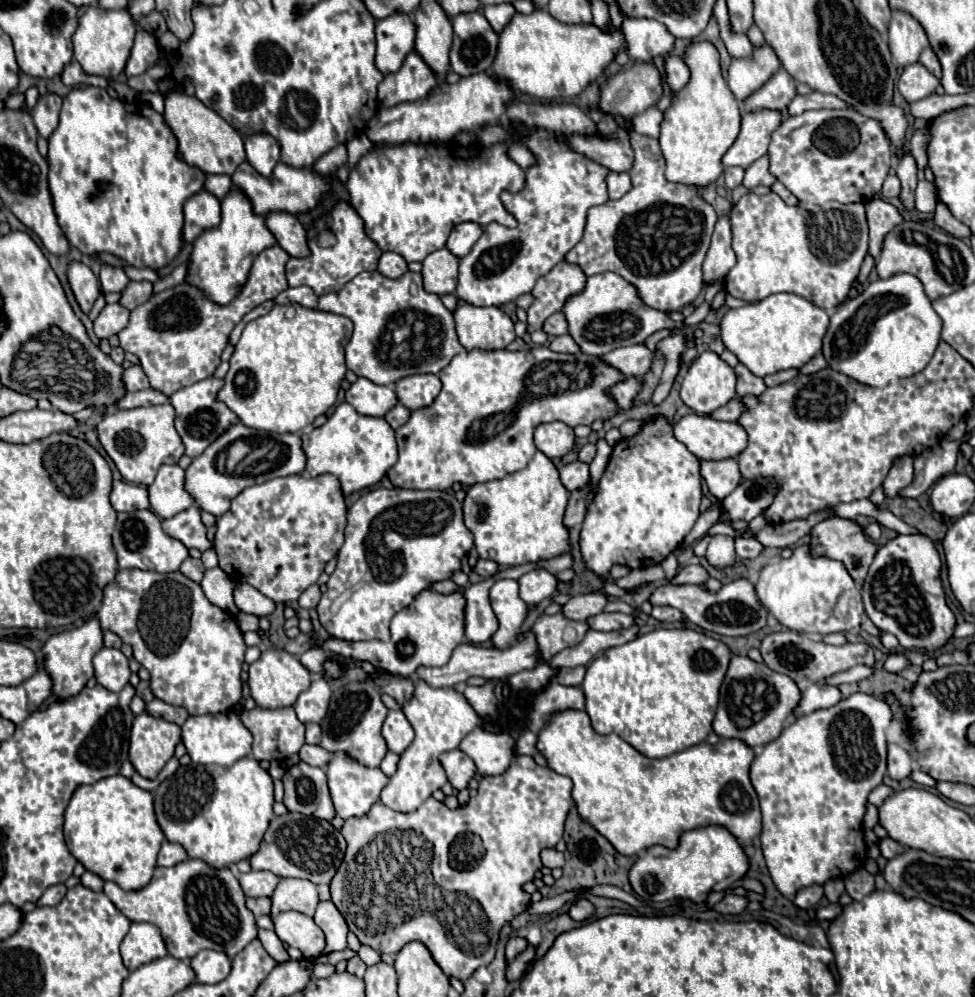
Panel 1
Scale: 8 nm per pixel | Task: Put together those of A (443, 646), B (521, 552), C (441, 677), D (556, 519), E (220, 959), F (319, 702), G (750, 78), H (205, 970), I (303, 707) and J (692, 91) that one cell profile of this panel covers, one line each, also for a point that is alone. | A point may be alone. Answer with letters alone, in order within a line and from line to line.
A
B D
C
E H
F I
G
J

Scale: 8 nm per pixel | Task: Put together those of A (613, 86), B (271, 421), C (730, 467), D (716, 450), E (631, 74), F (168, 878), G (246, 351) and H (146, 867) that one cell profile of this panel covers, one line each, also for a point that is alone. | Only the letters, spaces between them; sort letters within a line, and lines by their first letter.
A E
B G
C
D
F
H

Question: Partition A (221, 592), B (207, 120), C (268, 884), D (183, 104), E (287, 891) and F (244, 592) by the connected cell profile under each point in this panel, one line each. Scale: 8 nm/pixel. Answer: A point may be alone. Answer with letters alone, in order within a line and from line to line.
A
B D
C
E
F

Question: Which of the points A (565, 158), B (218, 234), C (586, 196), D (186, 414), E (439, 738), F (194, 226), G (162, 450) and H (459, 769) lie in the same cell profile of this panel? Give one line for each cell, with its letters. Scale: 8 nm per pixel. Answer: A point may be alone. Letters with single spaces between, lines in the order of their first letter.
A C
B
D
E
F
G
H

